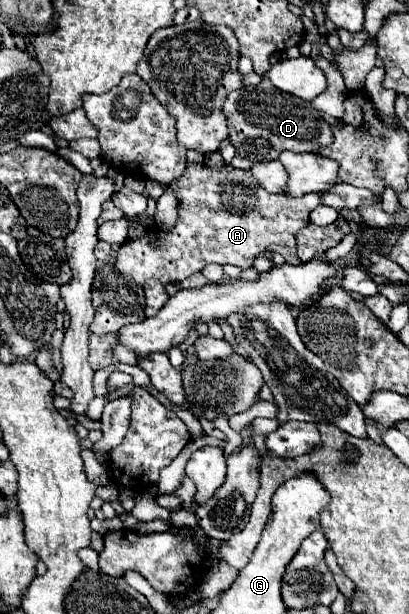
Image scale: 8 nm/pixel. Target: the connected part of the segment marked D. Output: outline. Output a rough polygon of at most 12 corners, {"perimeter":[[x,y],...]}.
{"perimeter":[[266,79],[232,91],[222,113],[236,155],[314,153],[330,125]]}

